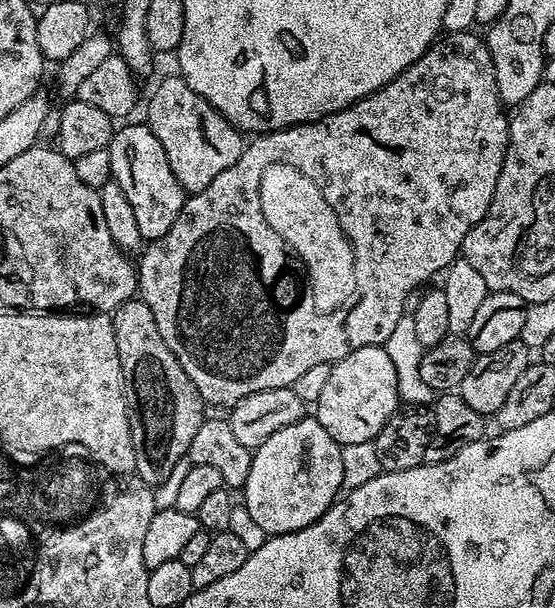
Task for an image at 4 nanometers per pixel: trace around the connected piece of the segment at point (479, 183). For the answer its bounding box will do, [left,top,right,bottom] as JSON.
[138,30,510,406]

